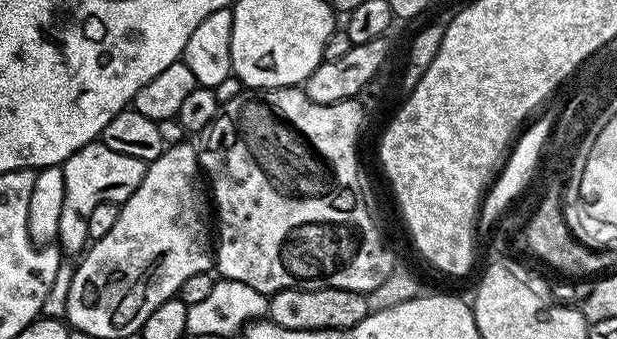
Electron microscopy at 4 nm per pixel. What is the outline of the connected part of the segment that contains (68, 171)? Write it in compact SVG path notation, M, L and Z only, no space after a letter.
M102 140L90 142L83 146L73 156L62 163L63 170L63 203L59 206L59 239L58 245L62 253L79 256L88 245L87 225L89 212L97 208L97 204L126 202L133 192L137 192L137 184L145 176L148 163L136 160L133 156L125 156L121 152L113 152Z

